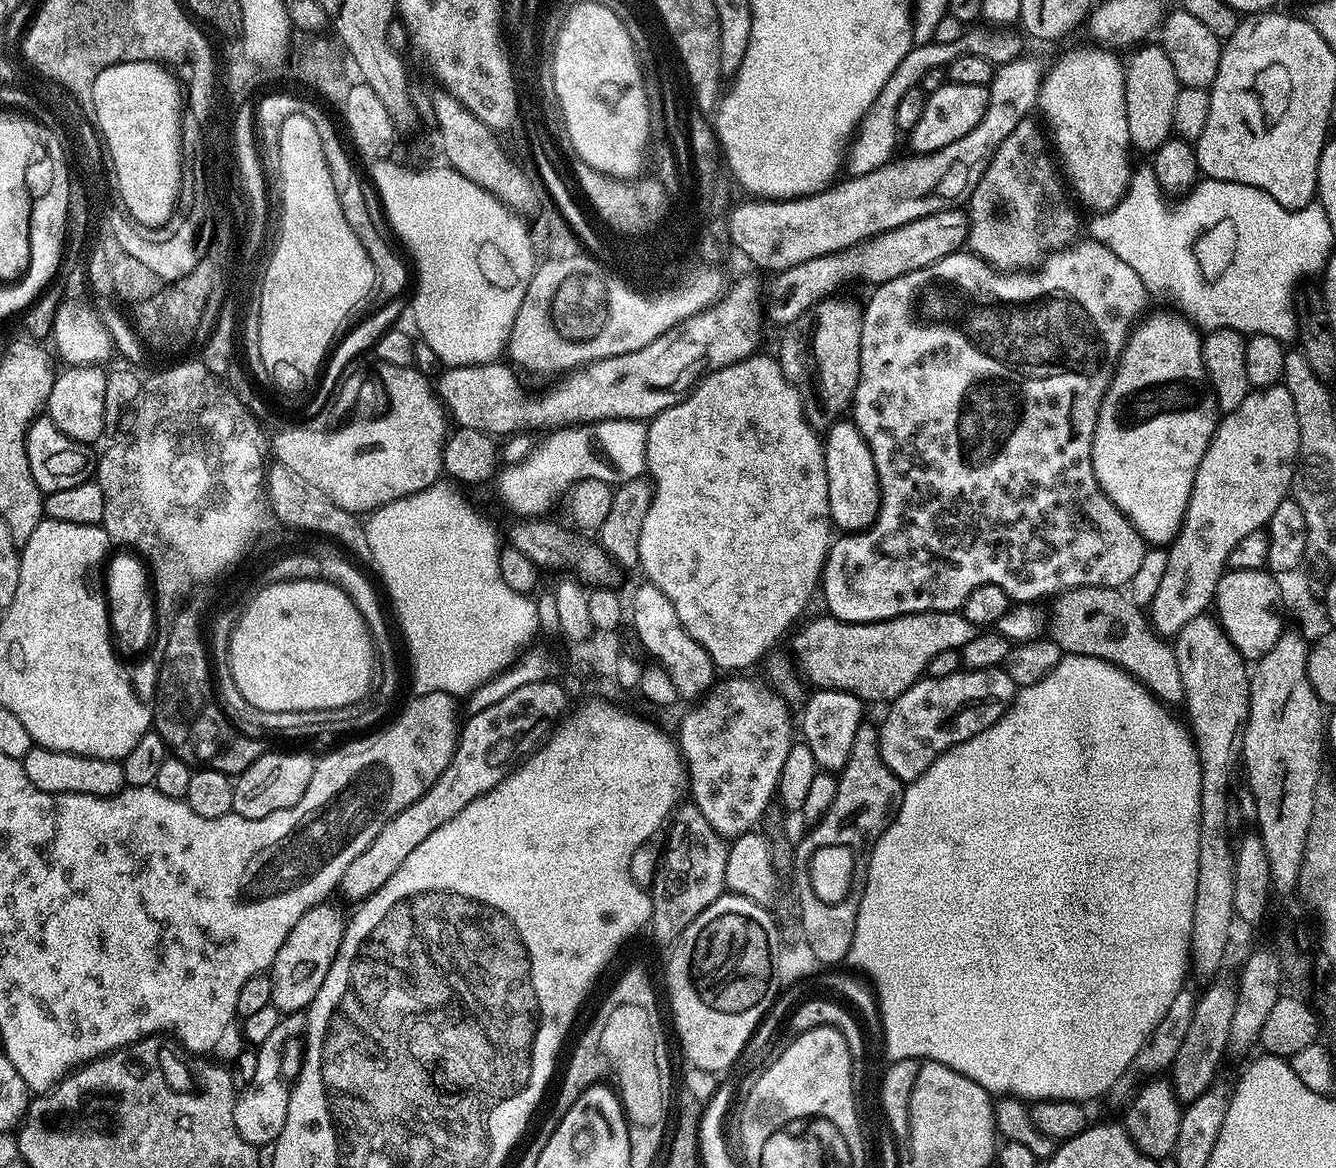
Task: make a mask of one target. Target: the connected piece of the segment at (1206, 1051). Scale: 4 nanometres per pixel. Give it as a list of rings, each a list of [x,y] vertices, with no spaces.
[[[1209,983],[1205,987],[1208,989],[1199,994],[1194,1018],[1190,1018],[1190,1030],[1186,1030],[1186,1038],[1178,1049],[1178,1058],[1174,1058],[1170,1069],[1172,1093],[1184,1106],[1193,1104],[1217,1083],[1216,1071],[1220,1068],[1220,1059],[1228,1052],[1230,1021],[1234,1019],[1236,991],[1230,984],[1228,986],[1220,983]]]

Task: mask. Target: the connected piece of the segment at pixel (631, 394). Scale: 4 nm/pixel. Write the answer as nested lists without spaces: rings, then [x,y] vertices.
[[[740,280],[717,304],[709,303],[702,311],[687,316],[675,328],[666,330],[666,334],[654,338],[650,346],[642,346],[642,350],[634,350],[630,354],[602,358],[595,360],[593,364],[571,369],[567,374],[561,375],[557,379],[561,380],[553,388],[546,389],[541,396],[531,396],[520,385],[520,380],[516,377],[517,369],[507,363],[504,365],[504,362],[467,364],[461,368],[445,367],[435,381],[434,388],[451,419],[459,427],[491,432],[497,438],[508,438],[513,434],[527,432],[543,433],[545,430],[571,428],[577,424],[593,424],[595,420],[648,422],[662,410],[684,399],[709,372],[737,364],[740,360],[753,355],[760,344],[760,316],[762,320],[762,288],[760,292],[759,282]]]

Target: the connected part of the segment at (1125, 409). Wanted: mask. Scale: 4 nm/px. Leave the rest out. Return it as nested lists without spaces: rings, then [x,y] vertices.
[[[1173,311],[1156,312],[1153,316],[1145,315],[1129,332],[1128,340],[1124,343],[1124,352],[1120,355],[1120,361],[1116,364],[1116,371],[1113,372],[1112,380],[1109,381],[1108,388],[1105,389],[1104,397],[1100,402],[1100,409],[1096,414],[1096,429],[1092,439],[1092,465],[1100,489],[1107,494],[1110,502],[1114,502],[1114,506],[1118,506],[1120,513],[1136,527],[1141,538],[1152,546],[1171,545],[1180,533],[1180,524],[1184,521],[1190,490],[1194,486],[1194,474],[1198,470],[1198,462],[1202,462],[1202,454],[1206,454],[1206,446],[1210,446],[1218,423],[1216,395],[1212,389],[1212,383],[1208,380],[1206,366],[1202,362],[1201,333],[1187,316],[1179,311]]]

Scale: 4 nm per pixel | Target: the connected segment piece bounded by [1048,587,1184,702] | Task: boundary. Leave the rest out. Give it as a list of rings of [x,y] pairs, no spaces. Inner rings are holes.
[[[1076,587],[1061,591],[1053,600],[1052,622],[1049,638],[1060,647],[1061,653],[1069,656],[1101,656],[1112,664],[1119,665],[1125,672],[1132,673],[1141,683],[1161,701],[1183,701],[1184,687],[1182,674],[1178,674],[1178,662],[1173,645],[1167,639],[1161,638],[1153,630],[1147,615],[1142,614],[1143,609],[1133,599],[1124,596],[1121,589],[1110,587]]]

